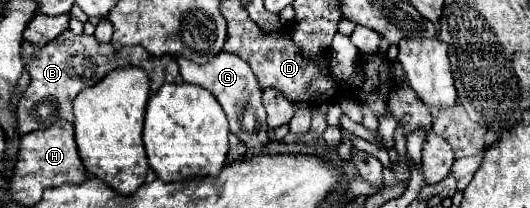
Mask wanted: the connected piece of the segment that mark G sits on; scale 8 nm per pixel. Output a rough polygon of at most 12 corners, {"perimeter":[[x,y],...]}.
{"perimeter":[[219,52],[205,64],[177,56],[251,152],[269,142],[263,92],[249,64]]}

